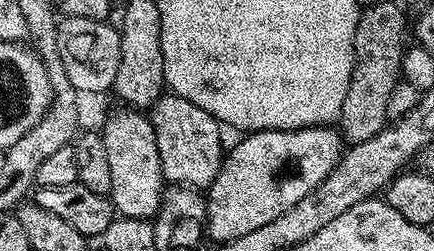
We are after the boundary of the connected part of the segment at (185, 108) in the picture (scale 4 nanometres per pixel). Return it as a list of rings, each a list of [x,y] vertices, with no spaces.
[[[164,92],[154,106],[150,107],[149,117],[157,136],[157,152],[161,152],[164,179],[176,186],[194,186],[200,192],[210,188],[225,157],[224,131],[219,121],[209,112],[205,112],[205,108],[197,108],[197,104],[189,104],[189,100],[170,92]]]

